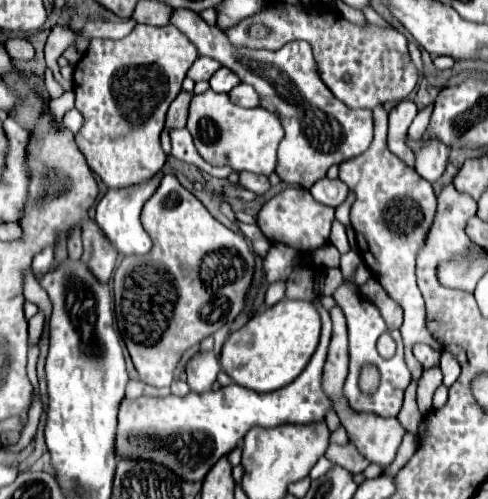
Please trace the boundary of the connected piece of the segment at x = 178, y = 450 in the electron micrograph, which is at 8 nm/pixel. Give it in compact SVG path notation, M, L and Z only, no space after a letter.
M314 301L318 313L322 317L322 333L320 343L310 357L306 369L286 385L284 389L276 389L272 393L256 393L252 389L240 387L236 383L220 387L218 391L194 393L190 391L186 397L124 397L118 407L118 429L116 429L116 457L128 457L132 461L152 461L184 481L202 481L204 475L214 467L214 463L238 447L254 425L260 427L276 427L282 423L312 423L322 421L326 411L332 407L328 397L320 385L320 373L332 333L330 313Z

